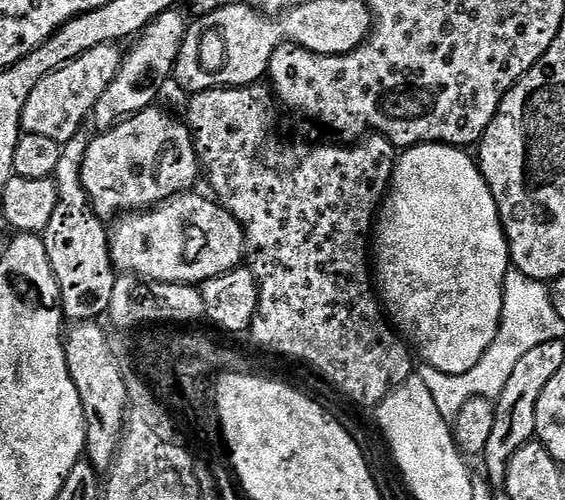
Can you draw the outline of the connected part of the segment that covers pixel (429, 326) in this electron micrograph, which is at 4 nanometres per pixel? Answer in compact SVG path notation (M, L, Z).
M428 144L404 149L398 155L391 184L387 188L387 197L384 198L383 205L380 206L373 223L373 285L386 317L392 327L410 343L414 353L418 357L419 354L423 357L422 361L426 365L437 368L437 372L446 374L469 372L469 368L473 368L473 364L477 364L477 360L485 356L489 344L493 344L501 320L503 281L509 269L507 237L503 235L503 225L499 219L497 204L493 200L493 192L489 192L487 181L483 178L483 173L479 171L476 159L472 155L470 158L467 154L470 153L466 149L442 144Z

